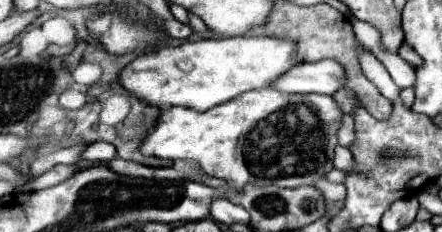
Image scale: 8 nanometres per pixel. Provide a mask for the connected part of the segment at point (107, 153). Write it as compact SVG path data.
M103 141L87 145L87 149L81 153L81 159L85 161L111 161L113 157L115 157L115 147Z

